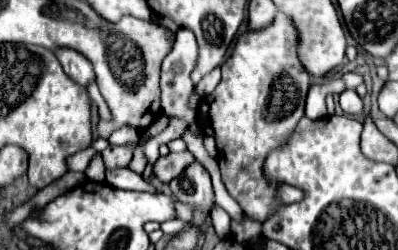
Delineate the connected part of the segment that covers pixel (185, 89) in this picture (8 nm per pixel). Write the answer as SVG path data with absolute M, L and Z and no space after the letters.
M180 29L176 33L176 43L172 51L166 55L162 63L162 81L160 81L160 99L162 99L162 115L168 119L178 117L188 125L196 121L196 113L188 107L190 93L194 83L190 73L194 69L198 55L198 45L194 33L190 29Z

